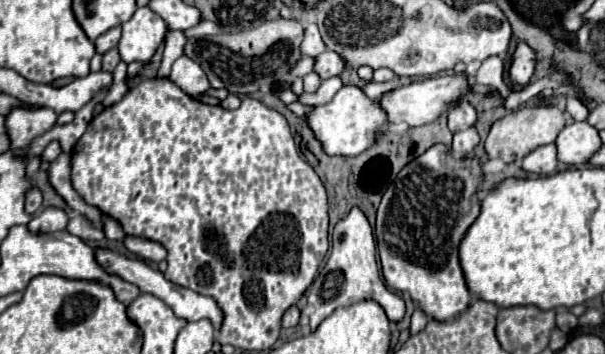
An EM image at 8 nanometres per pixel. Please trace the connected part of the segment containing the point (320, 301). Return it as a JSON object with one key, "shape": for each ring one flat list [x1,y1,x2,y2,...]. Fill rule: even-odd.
{"shape":[[357,207,349,211,345,219,341,219,335,229,333,229,333,247,331,255,327,259,327,265,321,269,313,285,309,287,307,293,307,315,309,315,309,325,311,331,319,327,323,319,327,319,337,307,349,307,353,303,359,303,363,299,371,299,379,303,391,323,399,323,405,315,405,303,399,295,387,291,383,279,379,277,377,269,377,247,373,239,373,229]]}

